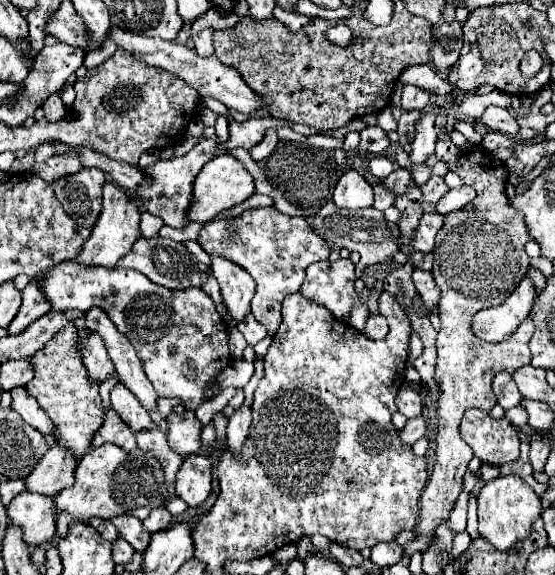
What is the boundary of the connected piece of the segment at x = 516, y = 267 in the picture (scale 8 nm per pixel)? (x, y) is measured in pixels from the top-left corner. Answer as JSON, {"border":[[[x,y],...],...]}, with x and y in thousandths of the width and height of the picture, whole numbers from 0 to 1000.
{"border":[[[859,257],[834,264],[823,282],[805,282],[809,297],[827,303],[834,320],[856,327],[859,341],[852,344],[852,365],[813,369],[798,383],[798,397],[784,414],[780,435],[780,483],[795,501],[791,522],[791,550],[795,574],[787,581],[787,664],[798,678],[798,692],[791,692],[787,713],[787,783],[784,783],[784,810],[777,831],[759,859],[759,890],[755,911],[748,922],[748,936],[726,950],[730,967],[744,967],[748,960],[766,960],[784,936],[784,922],[809,904],[820,870],[834,852],[834,828],[852,797],[852,783],[827,758],[827,734],[841,710],[885,713],[895,699],[885,678],[885,664],[899,643],[914,643],[917,650],[939,637],[957,630],[953,591],[962,579],[957,553],[939,560],[933,574],[914,591],[885,598],[856,588],[849,581],[849,553],[856,543],[877,532],[905,529],[935,497],[953,470],[953,449],[946,442],[950,397],[942,386],[942,372],[928,365],[910,337],[914,320],[914,292],[899,282],[885,264]]]}

